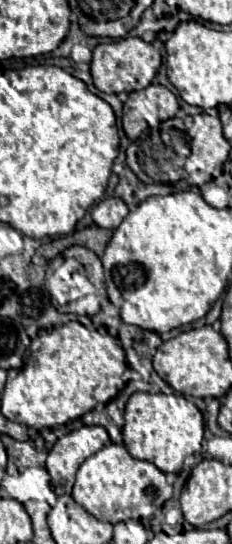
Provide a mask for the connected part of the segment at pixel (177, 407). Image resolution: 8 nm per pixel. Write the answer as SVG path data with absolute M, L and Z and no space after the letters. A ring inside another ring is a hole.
M146 394L130 396L124 410L124 446L134 458L156 464L162 472L180 472L186 456L200 452L204 438L202 412L182 394Z

